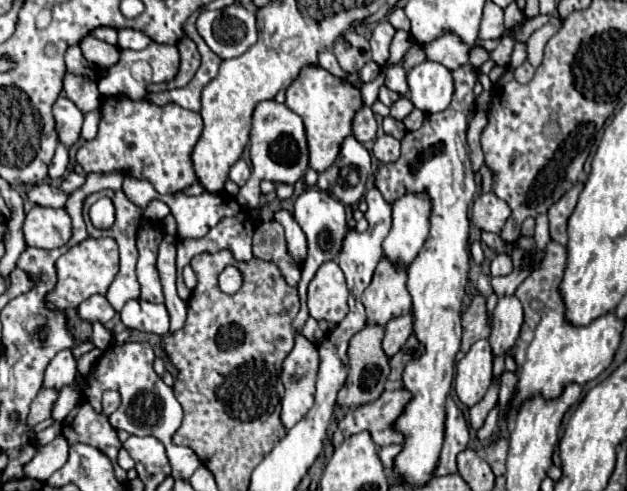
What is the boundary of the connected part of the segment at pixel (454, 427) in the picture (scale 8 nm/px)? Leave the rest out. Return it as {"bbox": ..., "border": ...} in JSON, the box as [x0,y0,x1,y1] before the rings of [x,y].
{"bbox":[434,397,468,475],"border":[[[452,397],[446,399],[446,437],[440,455],[440,467],[436,467],[434,475],[450,475],[456,473],[456,455],[468,447],[468,425],[454,403]]]}

